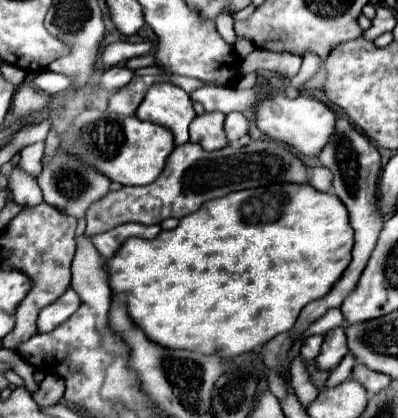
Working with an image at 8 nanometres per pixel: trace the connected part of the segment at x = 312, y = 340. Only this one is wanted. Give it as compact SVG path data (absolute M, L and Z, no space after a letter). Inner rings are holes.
M308 336L308 338L304 340L302 348L300 348L300 356L302 356L304 360L314 360L314 358L318 356L318 352L320 352L322 340L324 340L324 336Z

